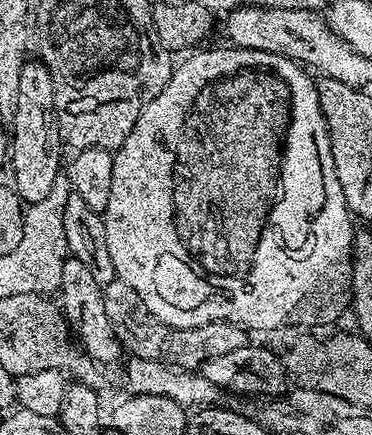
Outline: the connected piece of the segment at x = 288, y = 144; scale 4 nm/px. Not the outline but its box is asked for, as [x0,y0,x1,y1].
[102,48,356,331]

